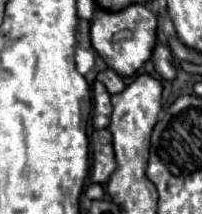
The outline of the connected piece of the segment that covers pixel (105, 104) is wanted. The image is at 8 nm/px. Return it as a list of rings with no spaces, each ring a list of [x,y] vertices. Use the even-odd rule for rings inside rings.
[[[96,82],[94,84],[94,118],[92,118],[94,128],[106,128],[110,122],[110,114],[112,114],[110,94],[102,82]]]

